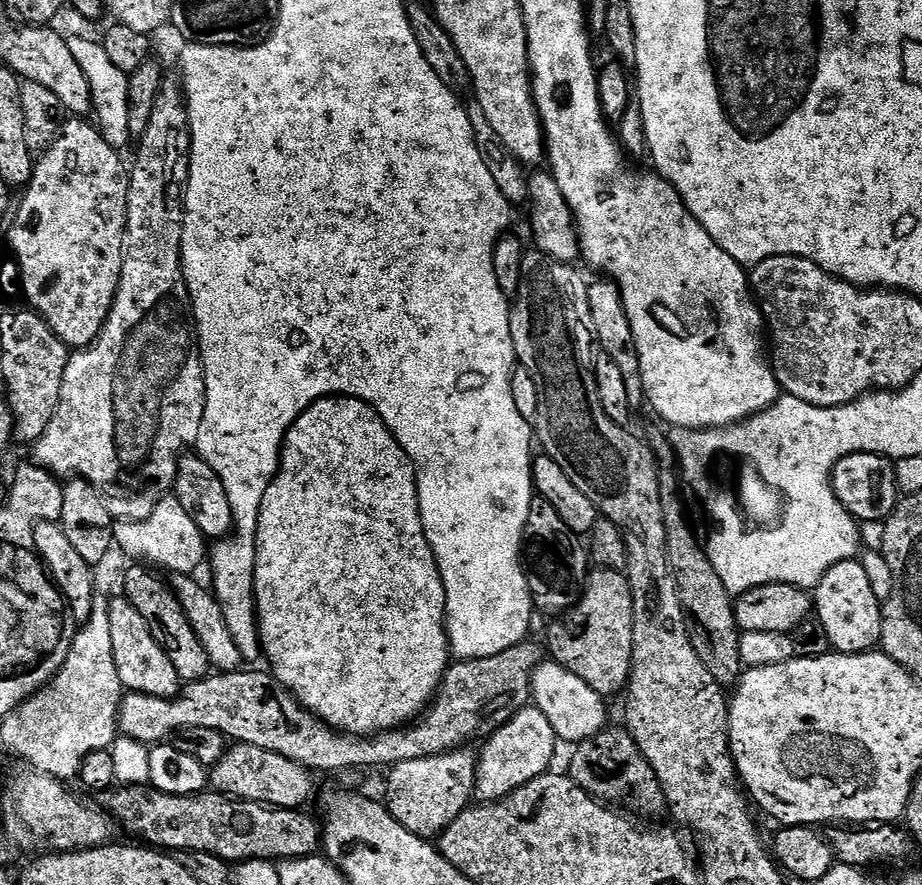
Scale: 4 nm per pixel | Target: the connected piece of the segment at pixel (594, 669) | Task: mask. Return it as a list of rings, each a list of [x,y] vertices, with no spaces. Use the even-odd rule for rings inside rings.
[[[596,568],[588,577],[580,603],[553,620],[556,621],[548,628],[546,648],[555,663],[570,670],[570,674],[578,674],[586,686],[602,697],[611,698],[615,692],[623,693],[627,689],[628,679],[632,677],[632,591],[625,573]]]

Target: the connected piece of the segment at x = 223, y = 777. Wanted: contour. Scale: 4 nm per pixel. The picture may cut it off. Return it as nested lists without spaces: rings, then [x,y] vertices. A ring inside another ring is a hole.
[[[233,743],[224,753],[222,758],[210,770],[210,784],[223,796],[230,796],[233,800],[249,800],[259,804],[269,804],[272,808],[298,808],[303,809],[304,804],[312,796],[313,773],[286,758],[282,754],[274,754],[270,750],[262,750],[262,746],[250,746],[249,744]]]

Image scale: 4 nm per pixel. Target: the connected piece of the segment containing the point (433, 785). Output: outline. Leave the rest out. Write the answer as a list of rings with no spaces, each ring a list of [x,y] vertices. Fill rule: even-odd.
[[[467,747],[455,748],[452,752],[443,752],[430,758],[414,758],[391,765],[389,772],[392,773],[388,776],[386,807],[396,821],[402,826],[406,826],[406,830],[410,830],[410,834],[418,834],[423,840],[429,842],[435,841],[448,829],[450,822],[454,822],[454,818],[461,816],[473,803],[476,795],[478,756],[475,751],[468,751],[472,750]]]

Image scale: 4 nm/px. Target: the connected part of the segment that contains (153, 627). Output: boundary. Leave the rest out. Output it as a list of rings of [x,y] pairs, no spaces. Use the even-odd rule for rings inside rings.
[[[129,567],[125,574],[123,599],[128,600],[130,606],[134,606],[134,610],[138,610],[138,614],[142,614],[150,634],[154,634],[154,642],[158,642],[158,646],[162,646],[166,658],[170,658],[170,662],[174,662],[174,670],[178,670],[181,681],[195,682],[205,679],[210,672],[208,655],[206,650],[202,650],[202,642],[198,642],[198,634],[194,634],[194,626],[190,626],[169,581],[155,576],[151,572],[153,571],[151,567],[140,567],[144,568]]]

